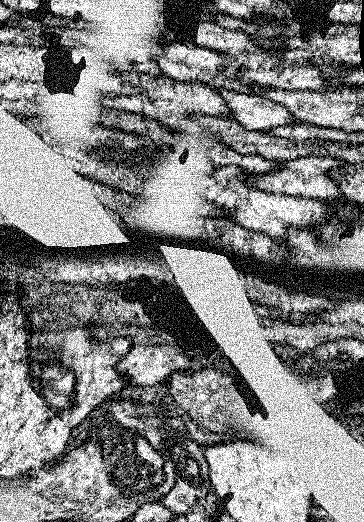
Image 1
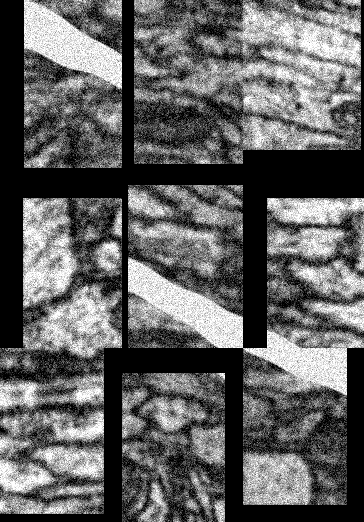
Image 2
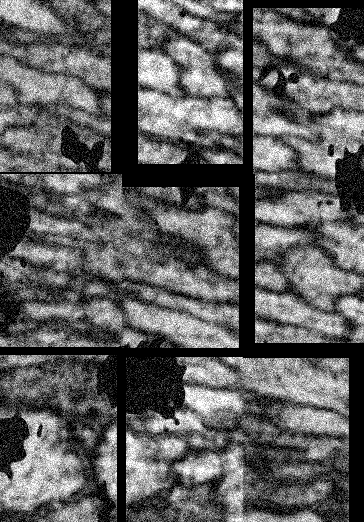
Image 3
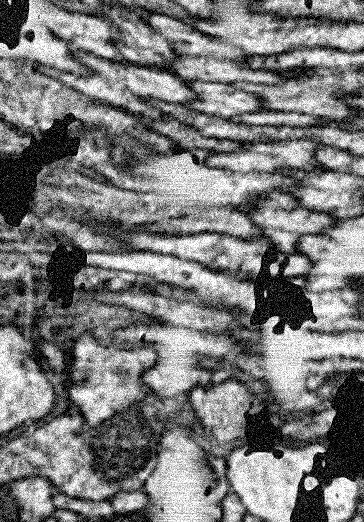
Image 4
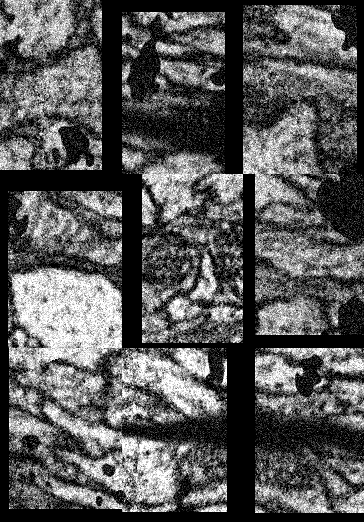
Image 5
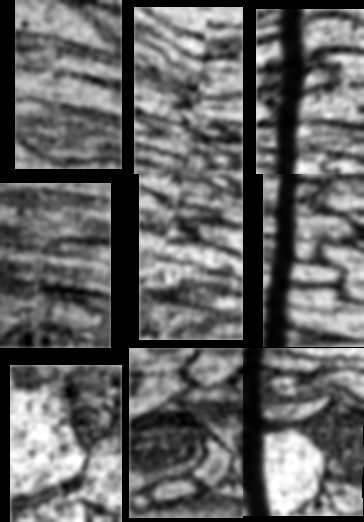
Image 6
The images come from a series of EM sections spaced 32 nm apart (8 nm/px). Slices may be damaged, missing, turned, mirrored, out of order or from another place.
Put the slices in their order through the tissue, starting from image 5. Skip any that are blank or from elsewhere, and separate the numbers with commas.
5, 2, 1, 6, 4, 3

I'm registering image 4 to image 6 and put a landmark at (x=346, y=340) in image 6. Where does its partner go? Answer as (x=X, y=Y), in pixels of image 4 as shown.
(x=318, y=331)

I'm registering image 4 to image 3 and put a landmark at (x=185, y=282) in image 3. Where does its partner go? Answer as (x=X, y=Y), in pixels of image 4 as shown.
(x=156, y=224)

